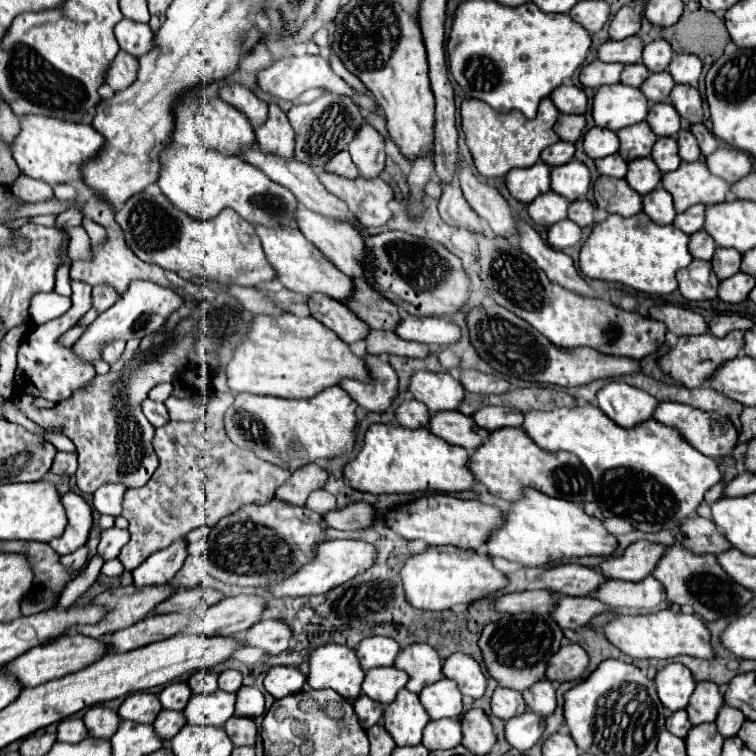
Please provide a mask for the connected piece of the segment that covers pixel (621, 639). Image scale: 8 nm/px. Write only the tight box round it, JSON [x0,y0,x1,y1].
[603,607,713,659]

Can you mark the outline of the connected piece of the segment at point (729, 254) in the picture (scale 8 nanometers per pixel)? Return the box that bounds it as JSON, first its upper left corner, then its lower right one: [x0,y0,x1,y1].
[711,249,741,281]

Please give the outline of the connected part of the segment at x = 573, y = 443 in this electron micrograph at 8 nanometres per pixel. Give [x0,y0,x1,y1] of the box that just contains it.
[521,403,721,533]

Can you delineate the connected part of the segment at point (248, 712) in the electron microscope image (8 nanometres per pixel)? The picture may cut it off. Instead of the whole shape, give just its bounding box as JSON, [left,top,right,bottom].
[235,687,265,717]

